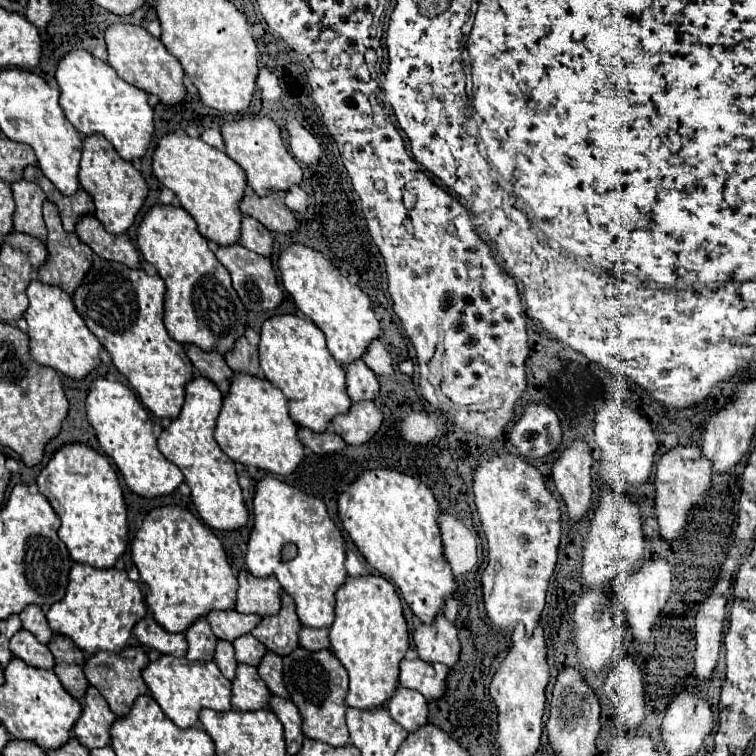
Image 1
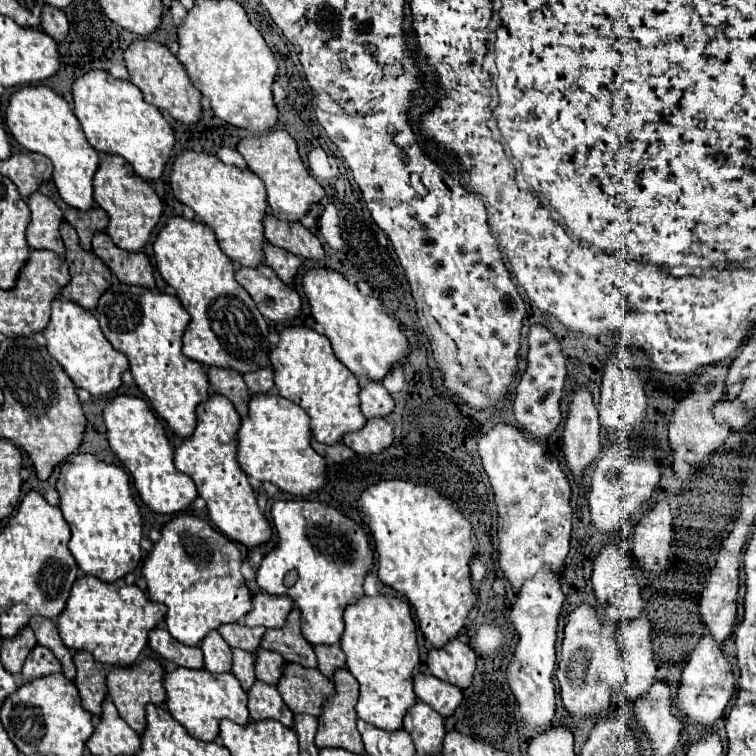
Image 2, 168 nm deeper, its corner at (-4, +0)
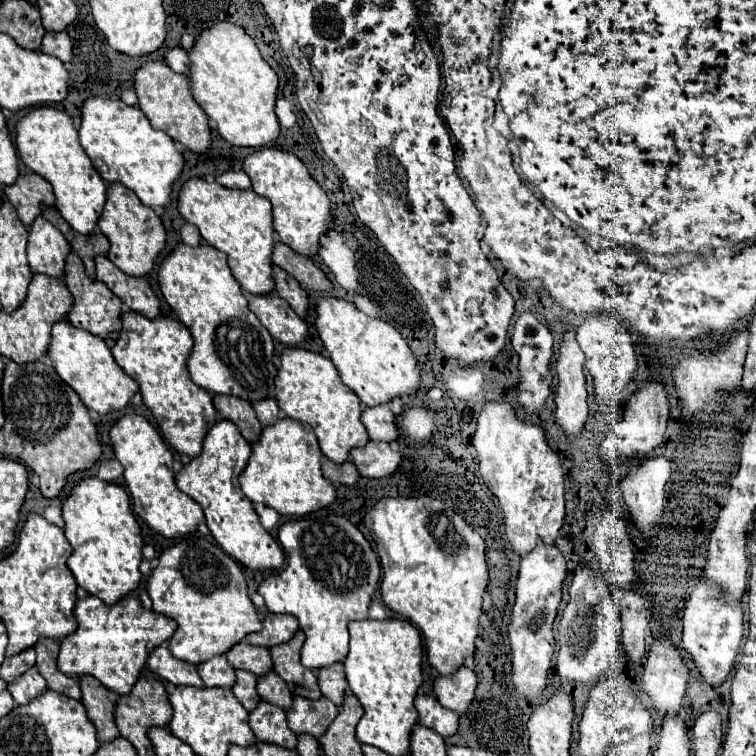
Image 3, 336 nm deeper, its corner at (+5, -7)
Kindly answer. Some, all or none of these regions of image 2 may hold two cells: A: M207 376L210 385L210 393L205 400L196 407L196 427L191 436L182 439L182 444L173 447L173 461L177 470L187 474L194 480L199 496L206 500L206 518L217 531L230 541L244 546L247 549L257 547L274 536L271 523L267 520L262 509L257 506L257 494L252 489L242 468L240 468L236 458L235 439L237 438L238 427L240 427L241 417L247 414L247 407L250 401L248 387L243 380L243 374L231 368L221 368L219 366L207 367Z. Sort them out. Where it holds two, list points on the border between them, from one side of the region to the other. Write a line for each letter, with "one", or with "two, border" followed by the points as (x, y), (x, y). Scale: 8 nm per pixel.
A: two, border (210, 392), (220, 393), (224, 396), (241, 416)

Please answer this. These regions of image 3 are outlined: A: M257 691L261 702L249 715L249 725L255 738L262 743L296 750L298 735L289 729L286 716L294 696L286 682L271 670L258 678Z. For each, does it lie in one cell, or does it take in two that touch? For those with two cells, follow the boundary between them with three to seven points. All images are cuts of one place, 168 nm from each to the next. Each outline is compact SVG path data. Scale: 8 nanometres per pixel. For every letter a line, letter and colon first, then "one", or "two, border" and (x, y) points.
A: two, border (261, 700), (277, 704), (286, 711)

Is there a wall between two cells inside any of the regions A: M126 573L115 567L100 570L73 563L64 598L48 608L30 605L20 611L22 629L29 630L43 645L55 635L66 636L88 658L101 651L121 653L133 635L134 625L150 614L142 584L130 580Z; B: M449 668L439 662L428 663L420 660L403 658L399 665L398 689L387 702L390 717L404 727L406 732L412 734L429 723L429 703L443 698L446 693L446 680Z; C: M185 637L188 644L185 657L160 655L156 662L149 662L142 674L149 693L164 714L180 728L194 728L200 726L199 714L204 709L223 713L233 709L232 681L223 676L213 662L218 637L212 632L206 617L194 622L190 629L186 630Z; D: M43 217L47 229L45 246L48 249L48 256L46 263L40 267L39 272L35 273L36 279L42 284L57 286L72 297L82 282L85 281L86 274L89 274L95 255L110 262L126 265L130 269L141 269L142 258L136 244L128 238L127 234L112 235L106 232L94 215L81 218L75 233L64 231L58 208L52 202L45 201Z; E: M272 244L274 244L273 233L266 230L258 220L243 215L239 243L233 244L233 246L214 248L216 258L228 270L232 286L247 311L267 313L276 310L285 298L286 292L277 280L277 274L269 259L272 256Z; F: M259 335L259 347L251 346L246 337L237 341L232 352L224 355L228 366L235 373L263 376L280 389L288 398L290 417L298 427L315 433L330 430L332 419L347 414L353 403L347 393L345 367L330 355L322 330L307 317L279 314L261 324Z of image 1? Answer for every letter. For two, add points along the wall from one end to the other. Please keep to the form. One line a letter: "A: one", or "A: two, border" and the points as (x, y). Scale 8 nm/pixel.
A: two, border (46, 608), (45, 618), (47, 626), (54, 635)
B: two, border (399, 685), (415, 689), (429, 702)
C: two, border (184, 657), (197, 661), (212, 661)
D: two, border (75, 232), (77, 237), (95, 254)
E: two, border (238, 243), (253, 251), (268, 259)
F: two, border (259, 347), (258, 363), (262, 375)

